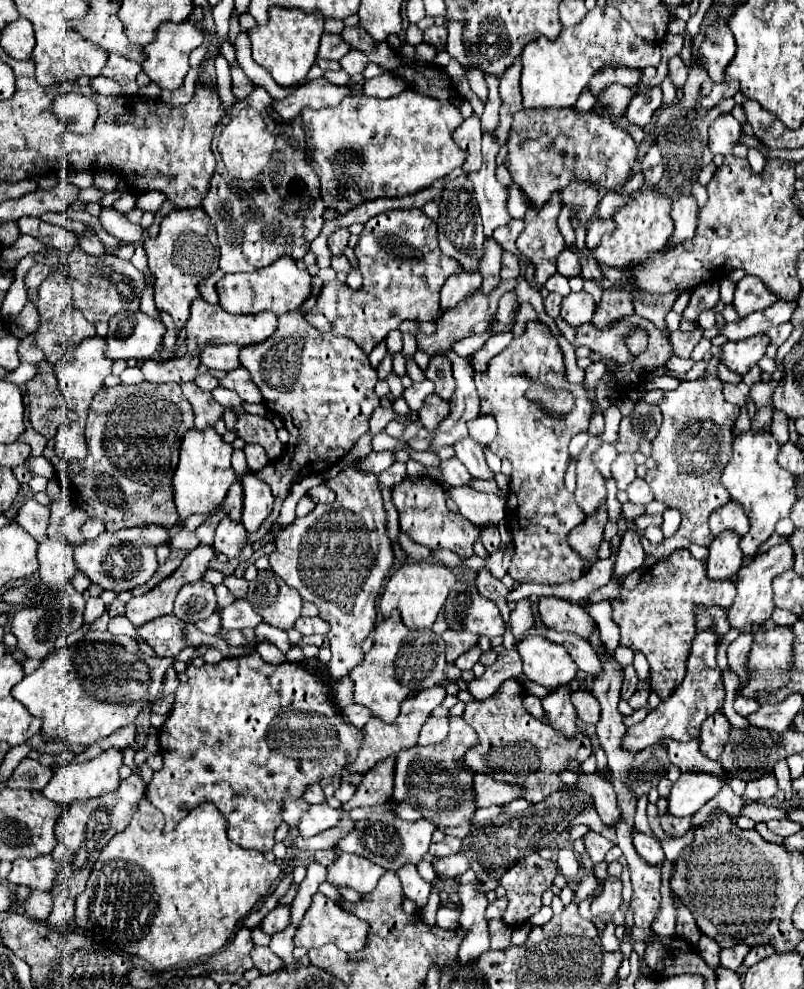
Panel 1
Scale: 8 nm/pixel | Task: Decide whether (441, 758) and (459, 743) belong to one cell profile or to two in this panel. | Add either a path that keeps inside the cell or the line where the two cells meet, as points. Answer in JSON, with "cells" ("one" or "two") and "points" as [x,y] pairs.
{"cells":"one","points":[[452,748]]}

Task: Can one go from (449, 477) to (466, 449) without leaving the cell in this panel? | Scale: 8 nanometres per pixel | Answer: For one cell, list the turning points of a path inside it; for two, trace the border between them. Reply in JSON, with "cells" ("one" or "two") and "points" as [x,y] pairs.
{"cells":"two","points":[[455,456],[459,459],[459,462],[462,462],[463,466],[466,467],[466,469],[472,474],[472,477],[475,478]]}

